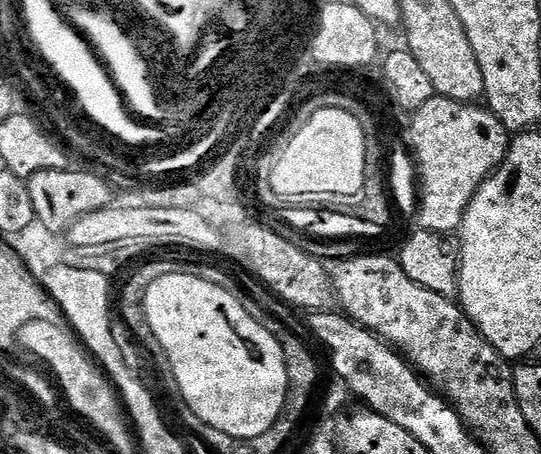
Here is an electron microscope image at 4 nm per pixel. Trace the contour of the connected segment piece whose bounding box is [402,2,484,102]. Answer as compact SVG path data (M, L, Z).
M445 2L436 14L428 14L428 18L420 16L416 20L403 20L402 30L408 35L407 47L416 55L422 70L426 70L426 75L435 86L436 96L465 102L476 102L484 96L482 70L478 66L474 46L470 46L470 38L452 4L446 6Z

